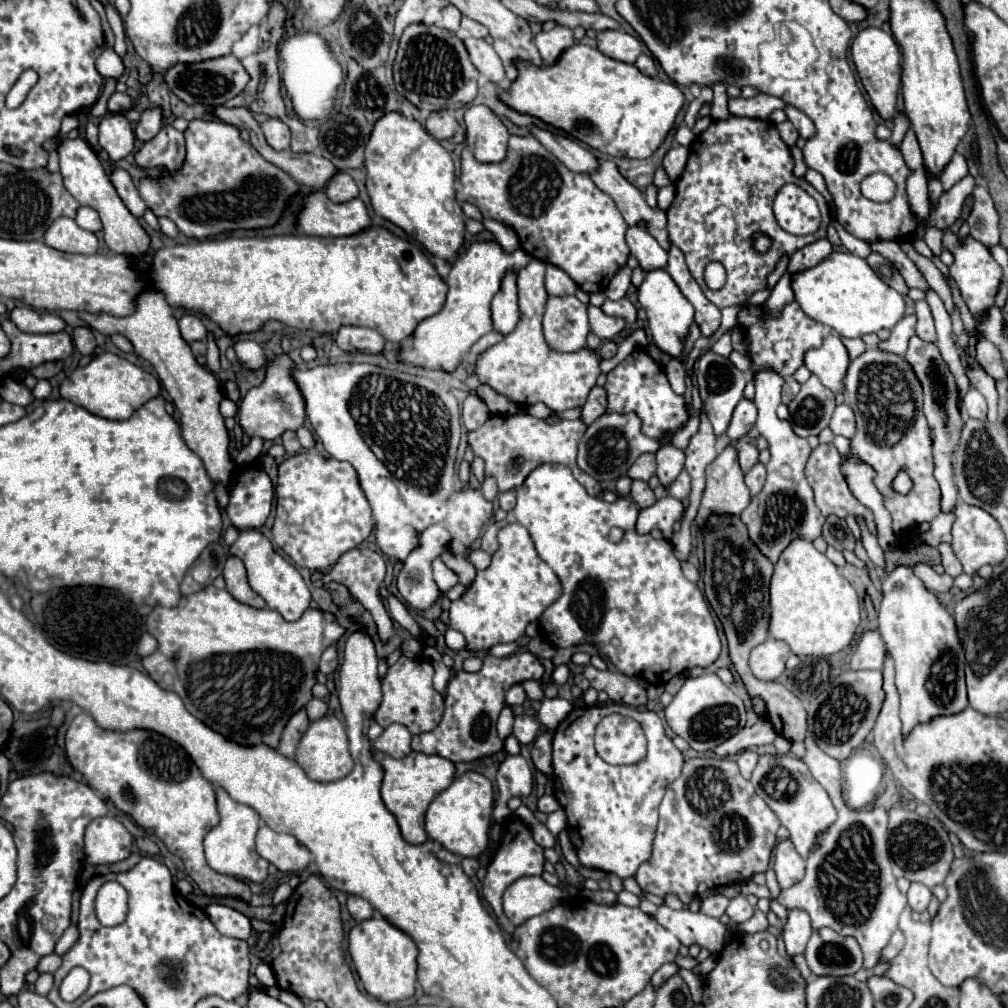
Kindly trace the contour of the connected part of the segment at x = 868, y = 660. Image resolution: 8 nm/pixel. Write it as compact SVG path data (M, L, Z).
M877 630L863 632L851 658L853 670L881 670L885 662L885 644Z

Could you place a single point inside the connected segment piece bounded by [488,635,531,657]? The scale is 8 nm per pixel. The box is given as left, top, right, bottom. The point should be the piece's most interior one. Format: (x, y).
(501, 650)

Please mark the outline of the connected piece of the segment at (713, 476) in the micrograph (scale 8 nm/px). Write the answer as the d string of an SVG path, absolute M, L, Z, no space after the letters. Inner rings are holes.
M727 446L707 466L707 486L695 518L695 526L705 534L707 520L713 514L739 516L749 506L749 488L743 482L743 472L737 462L737 452Z

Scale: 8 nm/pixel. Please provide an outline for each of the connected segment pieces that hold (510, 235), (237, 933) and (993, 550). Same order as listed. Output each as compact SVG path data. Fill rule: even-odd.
M483 218L481 222L483 222L483 226L485 226L485 228L487 228L495 238L497 238L497 242L503 246L503 250L505 250L505 252L513 252L513 250L519 246L517 236L515 236L515 232L513 232L511 228L503 226L501 222L489 220L489 218Z
M211 904L207 906L207 916L209 920L213 922L213 926L223 934L223 936L229 936L229 938L237 938L237 940L247 940L251 936L251 920L229 908L229 906L223 906L223 904Z
M959 502L955 506L955 522L953 522L953 528L951 528L951 546L953 546L953 552L957 554L959 562L963 564L963 572L973 576L983 564L999 564L1005 560L1007 556L1007 540L1005 540L1005 534L1001 532L1001 526L997 524L997 520L993 516L989 516L989 512L985 512L983 508L977 508L977 506L969 506L969 504L963 504Z

